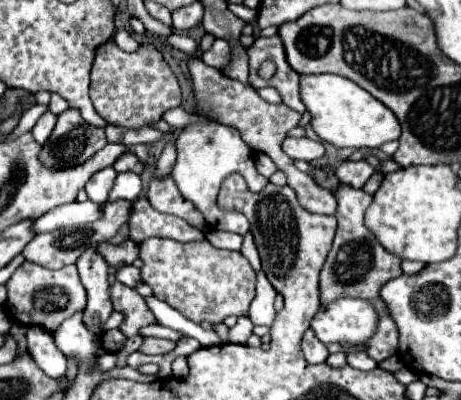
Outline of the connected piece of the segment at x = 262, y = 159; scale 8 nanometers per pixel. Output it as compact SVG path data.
M256 153L256 167L264 177L270 177L276 171L274 161L266 153Z

